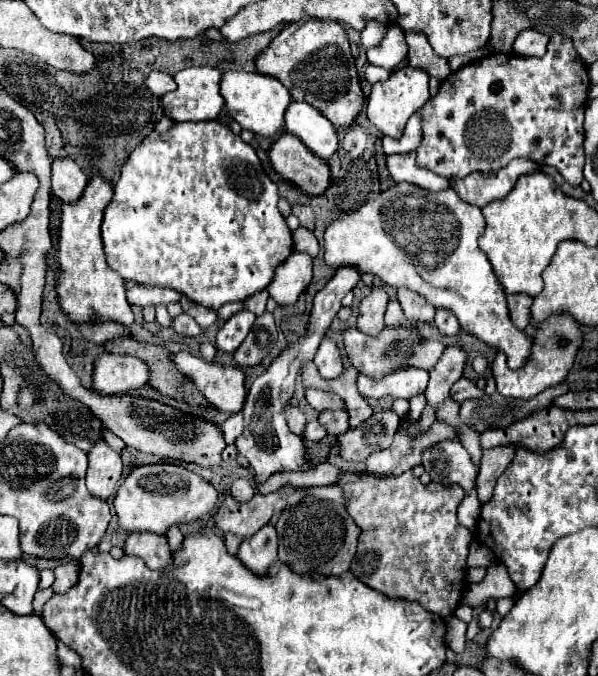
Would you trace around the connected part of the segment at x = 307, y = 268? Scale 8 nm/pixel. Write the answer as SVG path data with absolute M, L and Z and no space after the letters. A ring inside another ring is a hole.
M292 252L286 262L276 268L274 280L268 284L270 296L282 306L292 306L312 282L312 258L302 252Z

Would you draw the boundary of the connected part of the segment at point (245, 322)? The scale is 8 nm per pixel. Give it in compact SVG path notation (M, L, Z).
M242 310L238 314L234 314L230 320L224 322L224 326L218 330L216 334L216 346L222 352L234 352L242 340L246 338L246 334L250 332L250 326L254 324L254 314L248 310Z

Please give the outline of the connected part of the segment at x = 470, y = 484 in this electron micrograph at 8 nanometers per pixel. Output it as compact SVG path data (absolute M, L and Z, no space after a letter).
M440 442L422 452L424 472L430 474L432 482L440 484L460 484L466 492L470 492L476 484L478 470L470 462L468 452L460 442Z

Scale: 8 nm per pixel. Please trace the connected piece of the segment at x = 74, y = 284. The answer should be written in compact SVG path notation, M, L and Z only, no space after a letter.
M92 168L84 194L76 202L62 204L62 224L60 224L60 242L58 242L58 264L62 276L56 292L60 298L60 308L64 310L70 322L114 320L126 326L134 322L134 314L126 300L124 280L106 264L102 248L100 224L104 208L108 206L112 196L114 190L110 182L98 170Z

